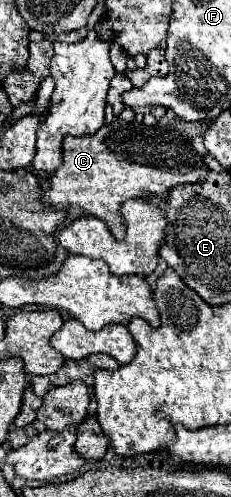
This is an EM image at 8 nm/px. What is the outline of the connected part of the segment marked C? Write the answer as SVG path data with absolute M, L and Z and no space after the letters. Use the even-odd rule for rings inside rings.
M161 109L157 127L147 127L139 121L115 121L89 137L65 137L63 163L49 175L49 187L43 191L41 201L51 207L79 207L87 215L105 221L115 239L123 239L125 227L119 217L123 201L163 195L175 185L199 183L207 175L203 155L195 151L193 139L183 131L185 125L173 117L173 111Z

